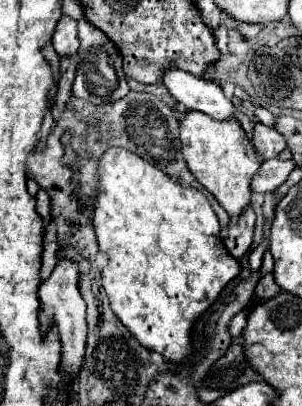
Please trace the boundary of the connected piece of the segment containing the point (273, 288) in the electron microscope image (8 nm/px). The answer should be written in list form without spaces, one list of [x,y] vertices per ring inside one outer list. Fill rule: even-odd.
[[[272,274],[262,276],[262,280],[258,282],[258,286],[256,286],[254,294],[260,298],[260,292],[262,292],[262,298],[264,298],[264,300],[268,300],[268,298],[272,298],[272,296],[276,296],[276,294],[280,292],[280,288],[276,286],[276,282],[274,282]]]

